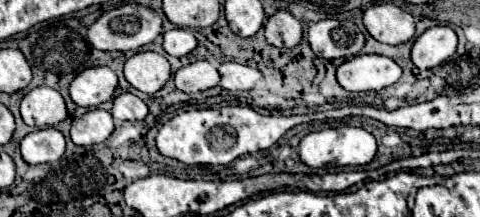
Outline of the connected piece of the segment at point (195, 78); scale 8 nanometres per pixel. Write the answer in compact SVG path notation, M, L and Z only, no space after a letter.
M195 61L175 73L175 87L183 93L197 93L219 85L219 71L209 61Z

